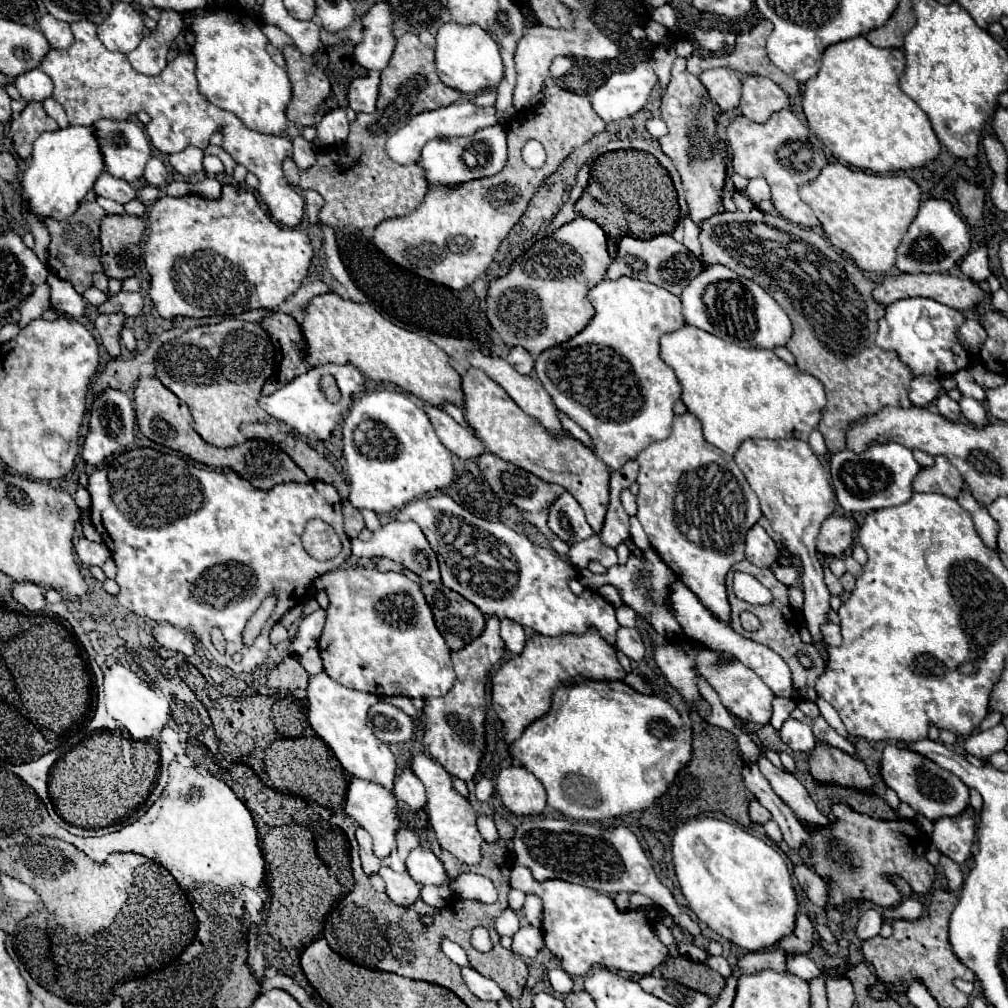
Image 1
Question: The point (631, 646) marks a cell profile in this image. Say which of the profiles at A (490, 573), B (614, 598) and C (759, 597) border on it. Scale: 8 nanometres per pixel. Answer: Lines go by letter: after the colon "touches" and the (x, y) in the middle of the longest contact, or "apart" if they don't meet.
A: touches (615, 638)
B: apart
C: apart

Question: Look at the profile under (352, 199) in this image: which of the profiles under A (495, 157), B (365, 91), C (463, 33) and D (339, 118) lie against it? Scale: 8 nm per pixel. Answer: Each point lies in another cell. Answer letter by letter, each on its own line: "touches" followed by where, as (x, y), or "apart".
A: touches (422, 175)
B: touches (376, 99)
C: touches (441, 79)
D: touches (348, 131)

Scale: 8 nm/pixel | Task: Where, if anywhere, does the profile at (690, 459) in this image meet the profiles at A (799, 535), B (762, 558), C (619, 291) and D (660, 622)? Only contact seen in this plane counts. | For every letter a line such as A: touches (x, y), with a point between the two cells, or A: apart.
A: touches (749, 484)
B: touches (745, 540)
C: touches (657, 441)
D: touches (663, 561)

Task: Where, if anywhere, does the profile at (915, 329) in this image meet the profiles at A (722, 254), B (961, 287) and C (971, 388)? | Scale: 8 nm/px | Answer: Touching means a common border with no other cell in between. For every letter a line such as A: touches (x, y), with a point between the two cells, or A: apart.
A: touches (887, 350)
B: touches (931, 299)
C: touches (959, 369)

